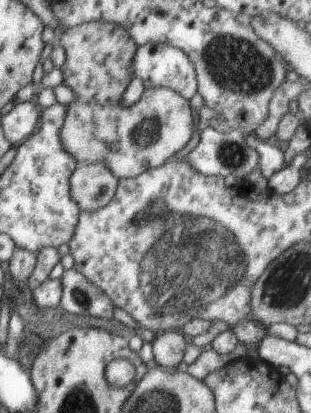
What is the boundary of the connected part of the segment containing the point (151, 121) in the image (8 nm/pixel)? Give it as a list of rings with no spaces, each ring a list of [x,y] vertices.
[[[87,23],[61,32],[57,39],[66,52],[65,62],[60,69],[63,74],[62,85],[75,92],[75,100],[67,104],[63,128],[59,130],[59,140],[63,144],[63,150],[71,154],[75,162],[106,162],[107,168],[113,172],[115,178],[130,179],[165,164],[189,144],[193,136],[193,114],[189,101],[175,90],[155,86],[144,89],[141,98],[133,106],[119,104],[120,96],[123,96],[124,89],[133,78],[131,65],[137,47],[123,27],[113,23]]]

